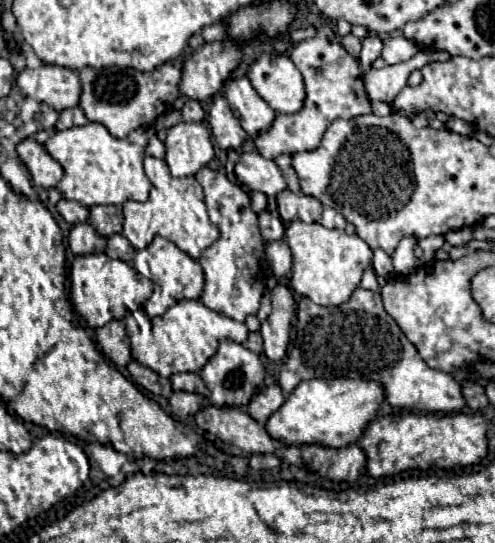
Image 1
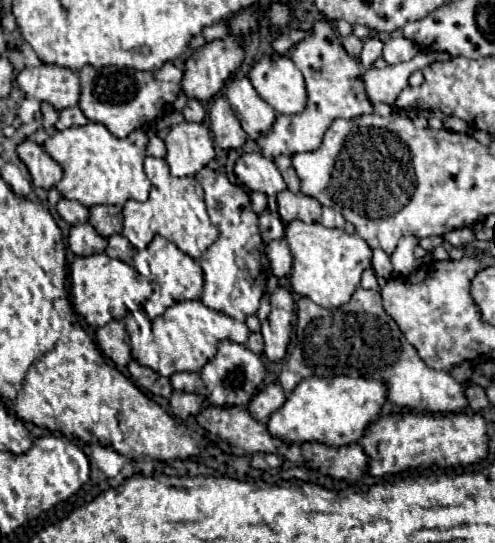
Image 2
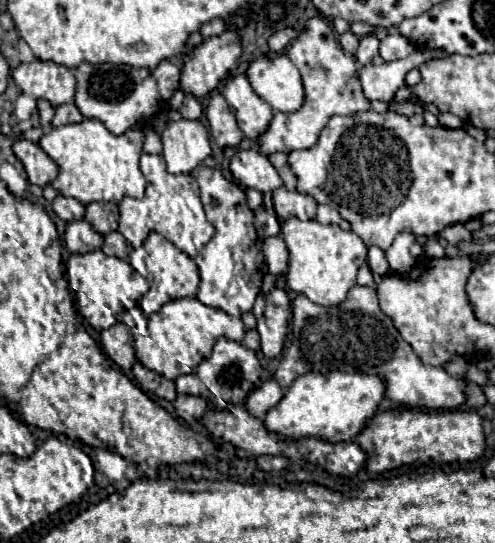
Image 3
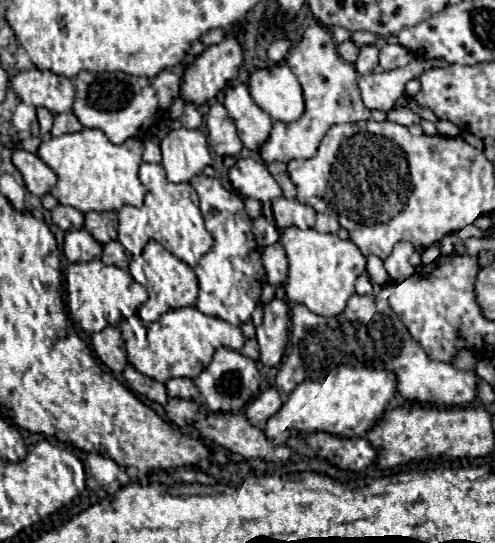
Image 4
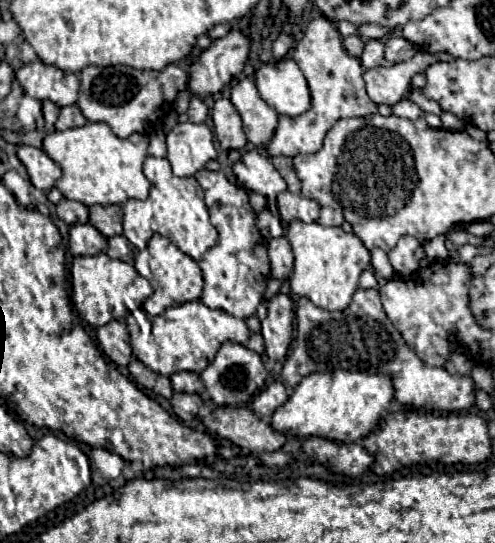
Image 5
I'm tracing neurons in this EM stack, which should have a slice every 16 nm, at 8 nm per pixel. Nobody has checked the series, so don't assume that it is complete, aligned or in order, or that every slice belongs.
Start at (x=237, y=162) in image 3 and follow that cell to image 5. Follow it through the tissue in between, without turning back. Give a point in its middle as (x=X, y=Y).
(x=254, y=172)

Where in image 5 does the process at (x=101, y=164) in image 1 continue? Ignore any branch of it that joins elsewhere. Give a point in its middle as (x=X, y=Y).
(x=98, y=168)

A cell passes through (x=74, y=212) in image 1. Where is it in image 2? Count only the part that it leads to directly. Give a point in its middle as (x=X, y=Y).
(x=74, y=212)

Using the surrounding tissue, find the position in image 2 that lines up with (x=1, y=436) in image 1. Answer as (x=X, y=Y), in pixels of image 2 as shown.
(x=1, y=436)

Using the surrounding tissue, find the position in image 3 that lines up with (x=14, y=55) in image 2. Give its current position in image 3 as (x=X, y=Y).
(x=10, y=52)

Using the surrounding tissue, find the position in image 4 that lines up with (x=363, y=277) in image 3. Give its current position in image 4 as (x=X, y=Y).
(x=362, y=286)

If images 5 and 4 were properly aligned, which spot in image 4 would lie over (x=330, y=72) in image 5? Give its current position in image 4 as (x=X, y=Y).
(x=325, y=78)

